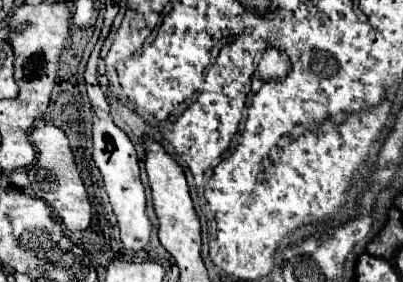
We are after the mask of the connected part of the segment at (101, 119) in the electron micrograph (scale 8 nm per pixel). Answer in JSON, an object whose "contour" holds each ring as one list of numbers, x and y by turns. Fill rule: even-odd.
{"contour":[[99,47,93,49,89,61,87,61,87,69,85,69,85,85,87,85,87,95,93,101,93,161,97,165,97,169,101,171,103,177,103,185,105,191,109,195,113,213,117,217,117,225,121,231,121,241,127,249,143,249,149,243,149,235,151,235,151,223,147,219,145,213,145,189,143,183,139,179,139,165,137,165,137,155,135,155,135,147,129,141,129,137,113,123,111,115,107,111,99,111,99,109,109,109,103,97,103,91,97,83,97,59,99,59]]}

